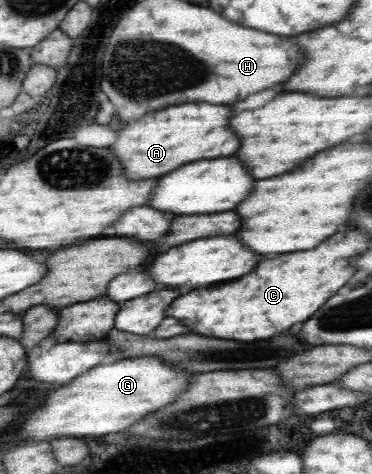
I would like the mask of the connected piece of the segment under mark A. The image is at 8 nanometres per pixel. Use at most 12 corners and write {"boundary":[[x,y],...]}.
{"boundary":[[170,106],[118,130],[130,178],[232,156],[228,108]]}

